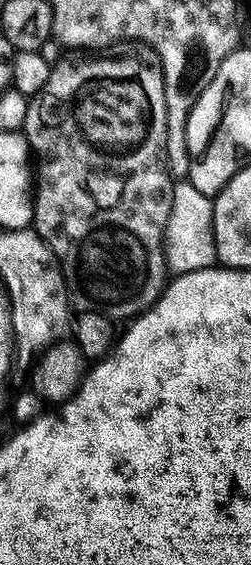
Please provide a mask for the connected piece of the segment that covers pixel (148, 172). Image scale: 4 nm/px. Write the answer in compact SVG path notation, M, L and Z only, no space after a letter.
M131 48L128 54L119 54L116 58L102 58L104 55L99 52L92 53L90 56L67 56L71 58L63 58L58 63L57 61L52 65L49 72L49 80L45 80L45 88L41 88L38 96L32 97L29 101L29 112L25 112L25 124L21 131L27 144L30 153L39 161L39 170L37 166L37 173L33 178L33 205L35 207L35 216L33 219L33 229L36 234L41 236L41 240L53 252L56 263L60 272L63 273L63 283L67 286L67 300L68 303L78 313L97 312L104 314L106 318L112 320L120 320L119 318L127 318L126 320L134 320L149 309L150 306L155 305L155 301L163 295L163 288L169 281L169 267L167 264L167 248L165 239L167 236L167 225L169 224L169 216L171 215L171 192L173 189L173 179L170 172L167 170L167 121L165 120L165 84L163 83L163 66L159 63L159 57L156 56L154 50L146 48Z

